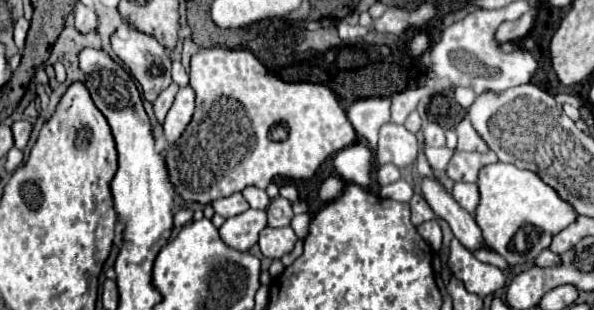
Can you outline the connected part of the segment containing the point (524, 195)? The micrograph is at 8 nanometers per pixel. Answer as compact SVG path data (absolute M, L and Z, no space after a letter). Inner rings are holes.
M491 163L479 171L479 205L475 221L483 233L489 251L499 253L511 267L531 265L535 257L549 247L551 237L575 221L575 211L535 173L517 169L509 163Z

